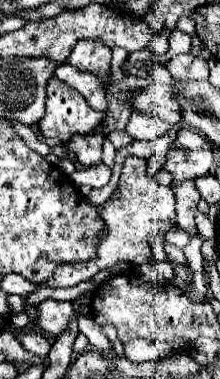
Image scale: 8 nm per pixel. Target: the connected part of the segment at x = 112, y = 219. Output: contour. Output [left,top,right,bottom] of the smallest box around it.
[47,157,175,287]

